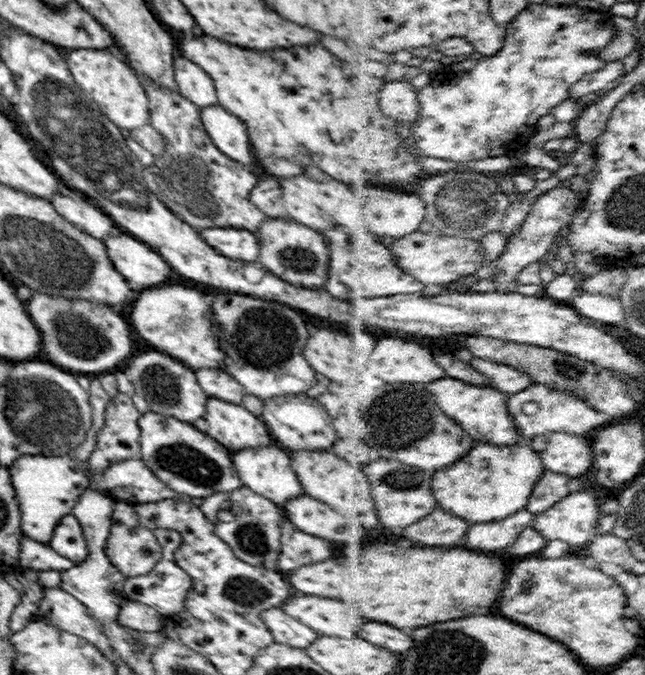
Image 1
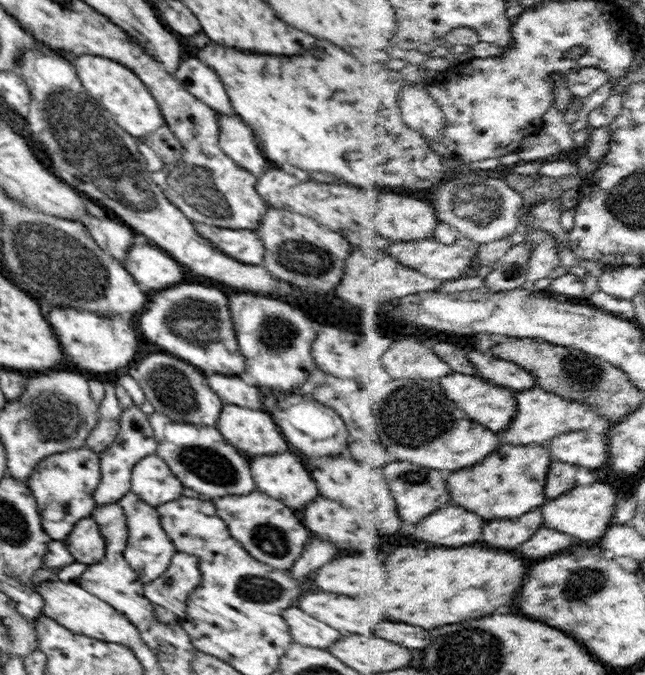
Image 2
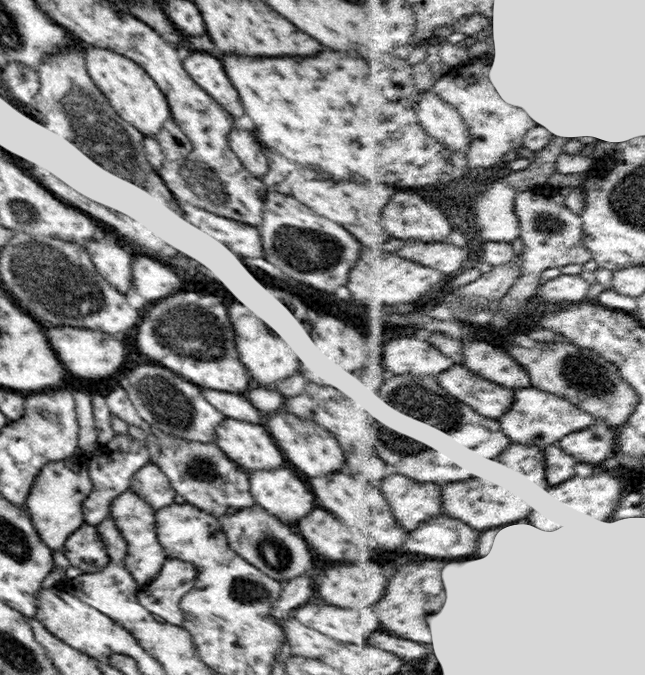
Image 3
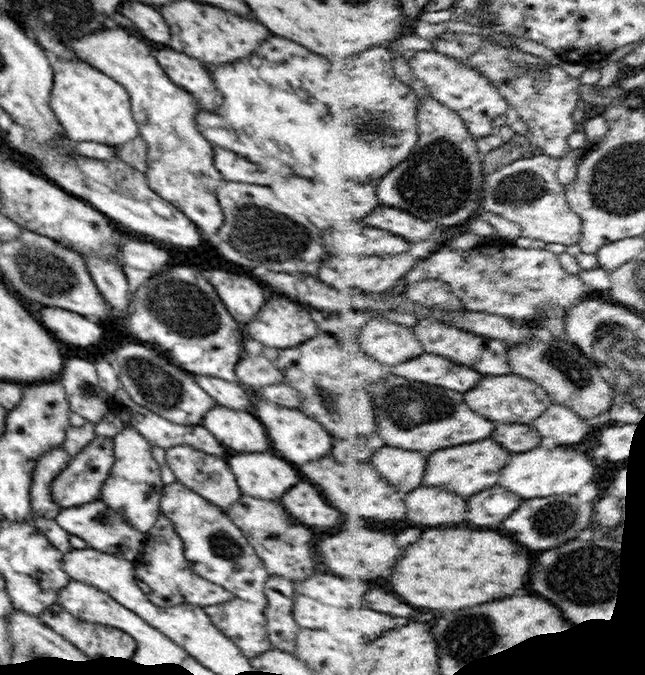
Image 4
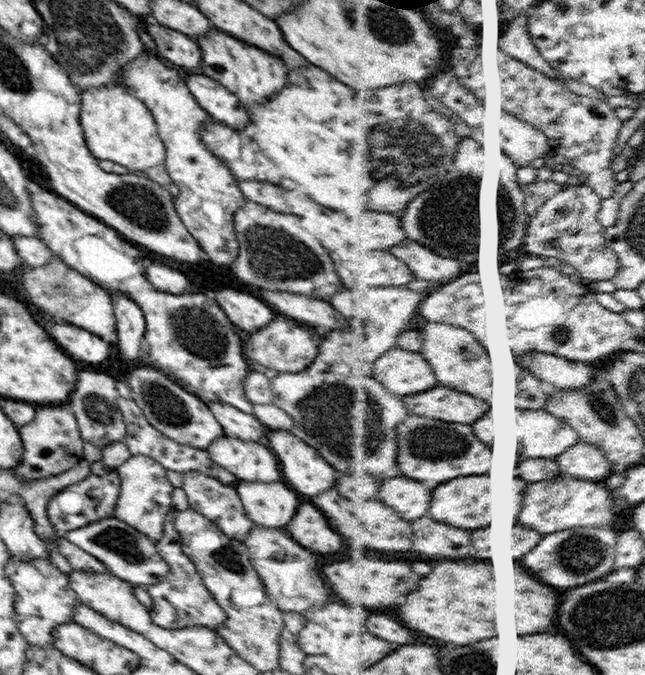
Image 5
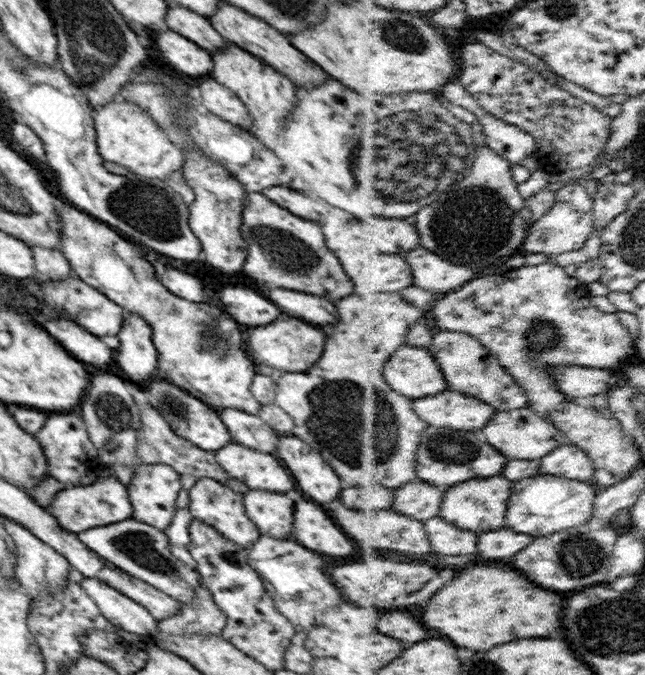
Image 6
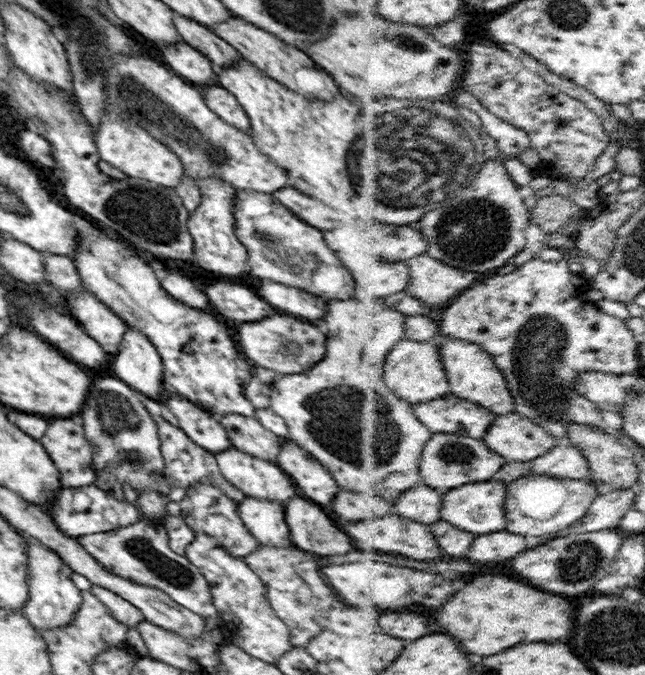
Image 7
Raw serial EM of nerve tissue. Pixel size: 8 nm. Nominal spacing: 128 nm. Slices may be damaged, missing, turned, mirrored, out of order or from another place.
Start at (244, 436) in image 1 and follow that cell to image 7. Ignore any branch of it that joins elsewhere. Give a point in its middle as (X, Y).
(259, 479)

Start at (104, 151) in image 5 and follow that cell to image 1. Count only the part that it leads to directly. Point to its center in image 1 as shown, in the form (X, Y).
(117, 90)

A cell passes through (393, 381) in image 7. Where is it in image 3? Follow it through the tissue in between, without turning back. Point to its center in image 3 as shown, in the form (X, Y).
(406, 356)

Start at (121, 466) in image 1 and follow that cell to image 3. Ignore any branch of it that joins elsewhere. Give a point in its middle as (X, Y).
(151, 484)

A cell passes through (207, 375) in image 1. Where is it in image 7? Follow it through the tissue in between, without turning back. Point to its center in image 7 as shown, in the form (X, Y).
(246, 434)

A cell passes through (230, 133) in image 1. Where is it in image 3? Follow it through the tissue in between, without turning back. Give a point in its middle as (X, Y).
(243, 142)

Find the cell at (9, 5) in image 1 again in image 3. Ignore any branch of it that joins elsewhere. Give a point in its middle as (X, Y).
(213, 179)

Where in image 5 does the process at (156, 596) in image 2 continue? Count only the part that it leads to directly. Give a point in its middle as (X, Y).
(183, 601)

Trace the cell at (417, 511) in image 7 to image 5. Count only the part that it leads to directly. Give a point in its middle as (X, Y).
(414, 499)

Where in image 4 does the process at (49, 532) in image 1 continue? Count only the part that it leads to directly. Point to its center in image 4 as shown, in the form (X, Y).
(51, 464)

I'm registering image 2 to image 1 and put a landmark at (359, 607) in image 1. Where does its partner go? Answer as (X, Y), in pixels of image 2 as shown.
(376, 603)

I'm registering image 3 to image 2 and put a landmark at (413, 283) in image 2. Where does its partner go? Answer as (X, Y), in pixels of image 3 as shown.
(419, 274)

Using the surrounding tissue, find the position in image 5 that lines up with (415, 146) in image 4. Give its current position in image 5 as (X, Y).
(437, 175)

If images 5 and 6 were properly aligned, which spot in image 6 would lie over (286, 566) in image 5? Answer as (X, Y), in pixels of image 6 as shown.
(292, 566)

